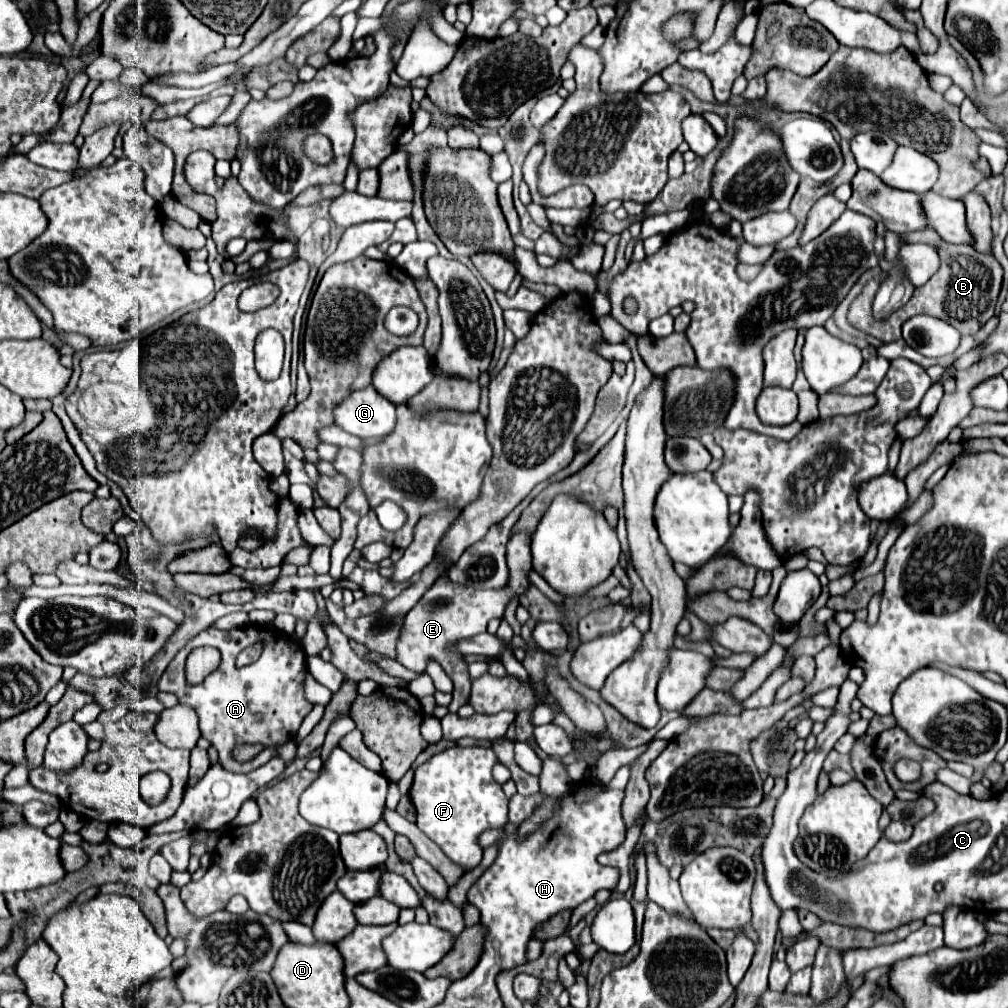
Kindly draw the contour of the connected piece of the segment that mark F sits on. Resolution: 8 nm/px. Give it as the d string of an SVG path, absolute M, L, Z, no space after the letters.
M487 747L445 749L417 767L409 791L411 803L417 809L417 827L465 871L471 871L481 863L483 849L477 843L477 835L485 829L503 827L507 823L509 799L491 775L497 761L497 755Z

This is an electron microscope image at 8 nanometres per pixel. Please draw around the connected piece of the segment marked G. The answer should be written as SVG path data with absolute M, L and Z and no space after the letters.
M373 387L361 389L335 411L337 425L361 439L383 439L397 425L395 405L379 395Z

